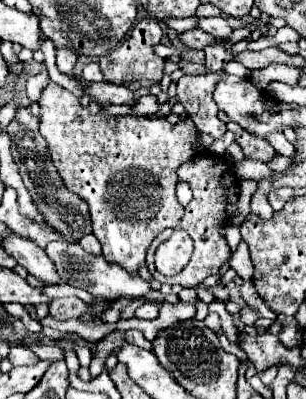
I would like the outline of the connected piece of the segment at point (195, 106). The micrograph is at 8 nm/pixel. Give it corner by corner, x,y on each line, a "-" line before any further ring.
225,71
209,73
205,77
181,77
177,83
177,101
185,105
197,131
219,139
227,129
217,117
217,105
213,101
213,89

